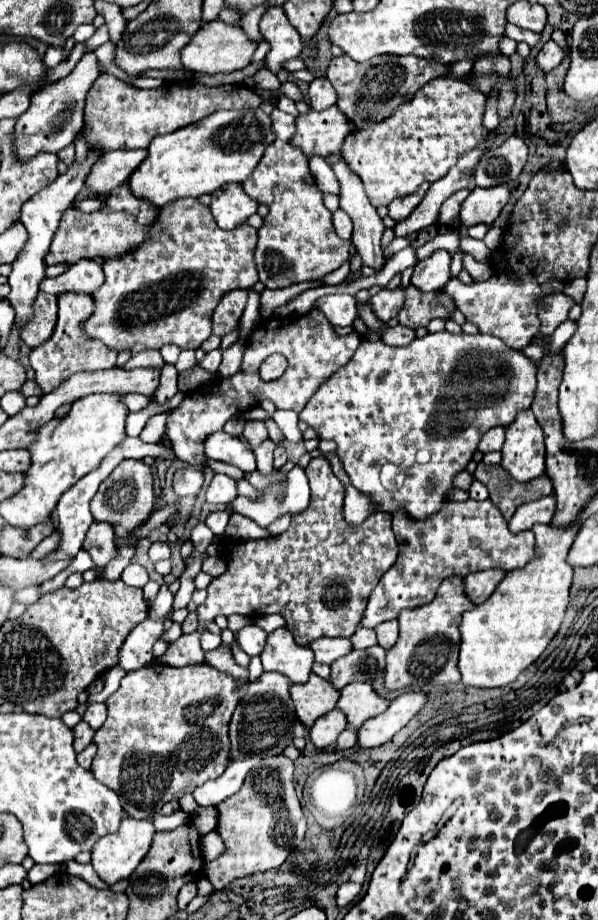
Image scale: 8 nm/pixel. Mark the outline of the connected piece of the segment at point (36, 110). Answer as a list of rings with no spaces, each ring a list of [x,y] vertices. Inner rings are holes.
[[[87,53],[67,77],[59,79],[57,83],[45,85],[37,93],[33,93],[31,107],[17,117],[13,151],[17,153],[19,161],[29,161],[29,157],[35,157],[37,153],[59,153],[63,147],[75,141],[77,133],[83,129],[85,97],[93,81],[97,79],[97,73],[97,57],[95,53]]]

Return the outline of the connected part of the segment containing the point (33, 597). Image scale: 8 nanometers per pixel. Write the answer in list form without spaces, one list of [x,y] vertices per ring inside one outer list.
[[[40,585],[30,586],[15,594],[14,600],[25,603],[25,604],[33,604],[38,601],[41,594],[39,592]]]

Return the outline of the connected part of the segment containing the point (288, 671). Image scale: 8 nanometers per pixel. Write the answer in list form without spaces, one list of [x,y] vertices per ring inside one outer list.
[[[281,627],[267,637],[267,645],[261,653],[263,669],[277,671],[289,677],[291,683],[305,683],[315,663],[313,651],[295,643],[289,629]]]

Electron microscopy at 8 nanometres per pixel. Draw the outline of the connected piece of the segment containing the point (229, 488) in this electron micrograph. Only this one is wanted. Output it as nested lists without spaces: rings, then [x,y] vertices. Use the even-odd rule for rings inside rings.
[[[215,475],[209,489],[207,489],[207,503],[215,505],[229,505],[233,499],[237,499],[237,481],[233,481],[227,475]]]

